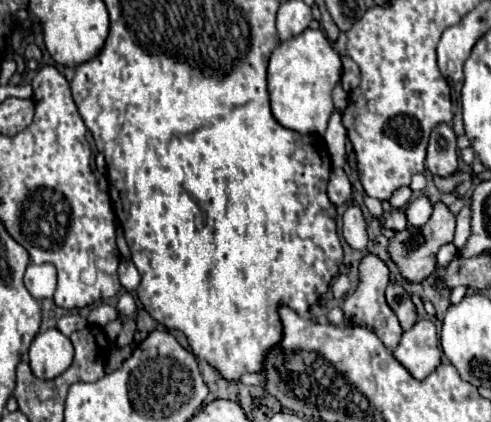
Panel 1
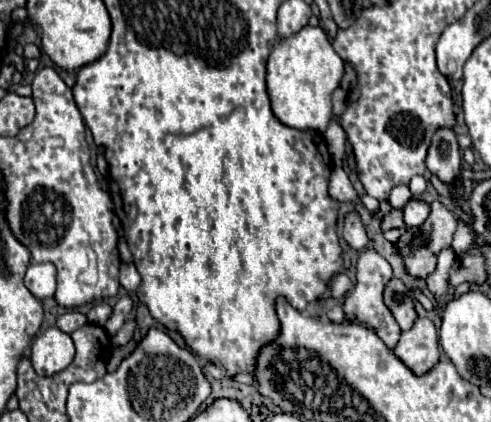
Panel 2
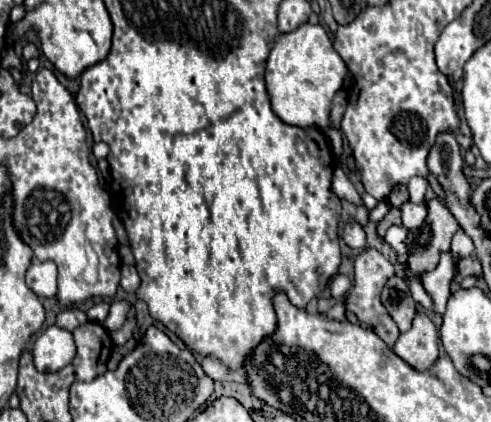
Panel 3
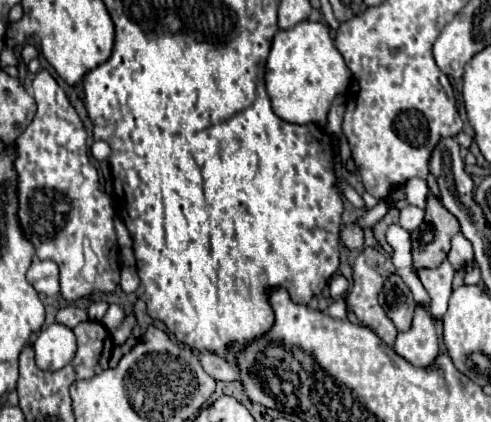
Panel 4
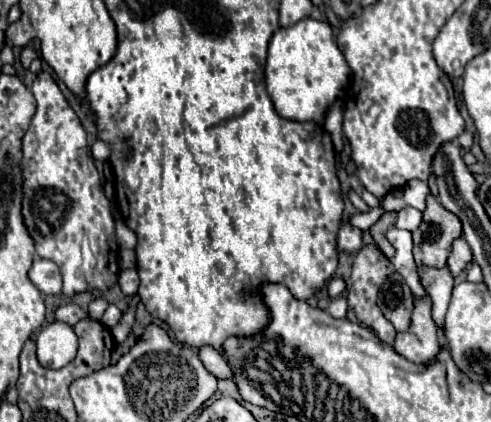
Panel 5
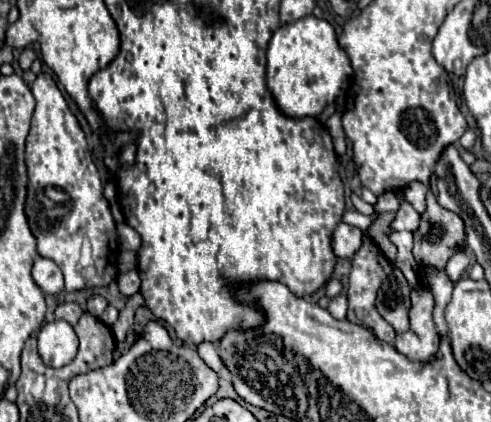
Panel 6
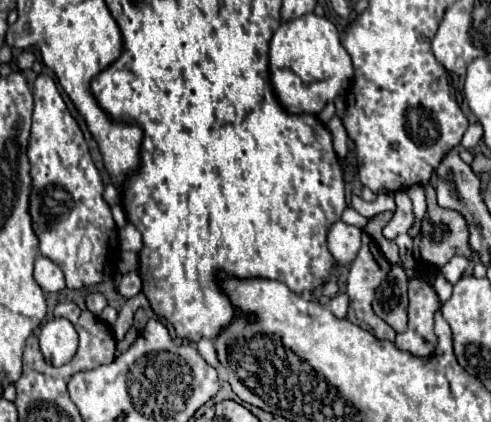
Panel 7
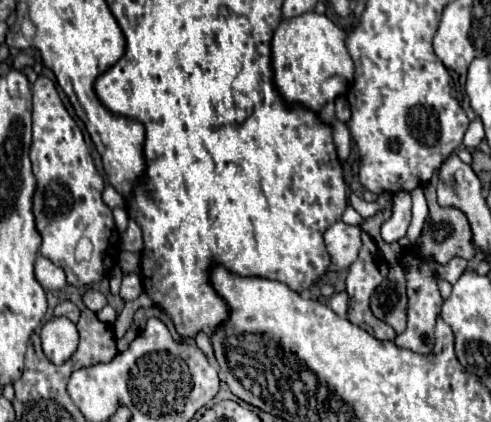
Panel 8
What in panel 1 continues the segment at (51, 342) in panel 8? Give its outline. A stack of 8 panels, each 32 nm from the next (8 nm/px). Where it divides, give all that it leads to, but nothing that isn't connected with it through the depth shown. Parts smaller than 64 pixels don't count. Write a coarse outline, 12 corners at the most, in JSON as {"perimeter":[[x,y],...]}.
{"perimeter":[[58,328],[32,340],[28,358],[38,378],[72,364],[74,346]]}

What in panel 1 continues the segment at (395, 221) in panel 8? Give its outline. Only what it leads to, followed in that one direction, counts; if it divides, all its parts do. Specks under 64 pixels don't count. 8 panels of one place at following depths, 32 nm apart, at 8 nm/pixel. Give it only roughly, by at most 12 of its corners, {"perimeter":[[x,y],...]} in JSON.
{"perimeter":[[416,196],[406,208],[406,222],[422,226],[432,214],[426,196]]}

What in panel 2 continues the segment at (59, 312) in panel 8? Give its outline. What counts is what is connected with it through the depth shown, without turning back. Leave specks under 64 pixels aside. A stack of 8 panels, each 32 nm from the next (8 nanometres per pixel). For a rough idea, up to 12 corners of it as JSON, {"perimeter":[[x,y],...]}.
{"perimeter":[[78,310],[58,316],[56,326],[72,334],[88,320]]}

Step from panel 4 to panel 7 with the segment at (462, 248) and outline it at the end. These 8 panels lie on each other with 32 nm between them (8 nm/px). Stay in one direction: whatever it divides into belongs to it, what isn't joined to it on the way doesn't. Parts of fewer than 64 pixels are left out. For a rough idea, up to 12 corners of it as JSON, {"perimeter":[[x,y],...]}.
{"perimeter":[[456,256],[444,268],[434,268],[444,274],[450,284],[456,284],[466,272],[468,258]]}

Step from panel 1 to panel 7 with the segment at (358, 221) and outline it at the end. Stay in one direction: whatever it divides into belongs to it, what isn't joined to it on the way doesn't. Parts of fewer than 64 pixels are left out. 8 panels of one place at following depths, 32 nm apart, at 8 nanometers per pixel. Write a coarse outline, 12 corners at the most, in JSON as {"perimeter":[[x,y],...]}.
{"perimeter":[[336,222],[328,250],[336,266],[348,266],[360,250],[360,228]]}

